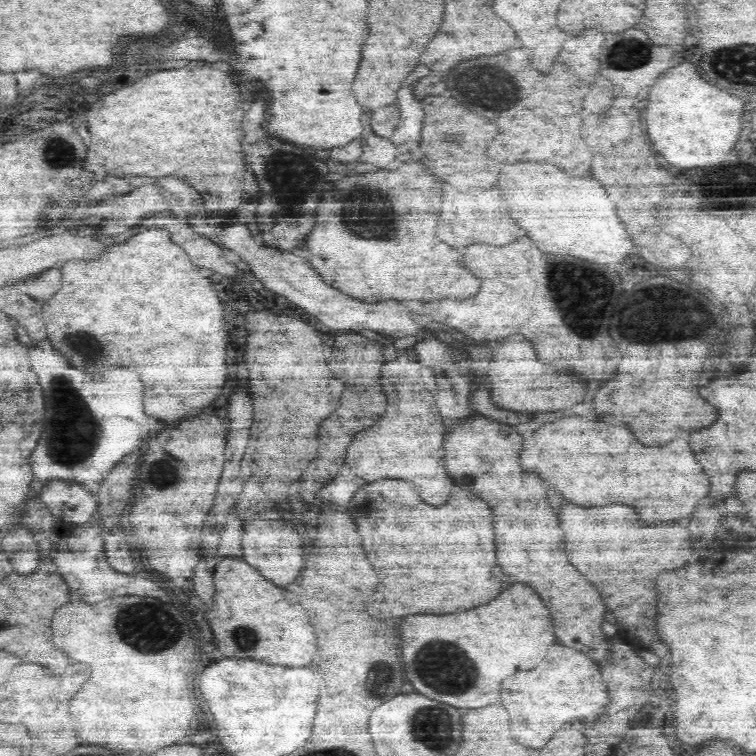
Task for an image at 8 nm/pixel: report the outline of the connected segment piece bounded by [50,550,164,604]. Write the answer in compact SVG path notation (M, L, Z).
M80 550L80 552L56 552L52 551L50 557L56 562L60 576L64 578L64 582L70 588L70 594L77 592L81 599L88 604L93 604L104 598L112 596L136 596L150 595L162 598L164 596L164 588L160 586L160 582L144 578L140 574L126 574L126 572L118 572L114 570L102 552L90 552L90 550Z

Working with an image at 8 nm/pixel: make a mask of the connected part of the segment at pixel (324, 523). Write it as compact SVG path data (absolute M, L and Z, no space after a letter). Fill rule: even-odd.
M326 508L318 516L318 546L362 546L358 524L346 508Z

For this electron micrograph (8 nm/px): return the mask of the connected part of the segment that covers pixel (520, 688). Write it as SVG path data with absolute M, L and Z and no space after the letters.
M554 644L542 664L504 680L504 692L500 698L510 712L512 736L520 744L536 748L546 744L552 732L556 732L556 728L564 722L574 722L598 712L608 702L608 683L604 680L606 673L603 664L588 654L564 644Z

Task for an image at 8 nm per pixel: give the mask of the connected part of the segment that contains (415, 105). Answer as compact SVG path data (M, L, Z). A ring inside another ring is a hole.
M400 88L396 92L396 98L402 104L402 122L394 130L391 138L394 143L400 144L406 140L415 140L417 132L421 131L421 122L423 121L423 110L420 108L420 101L414 100L408 88Z

